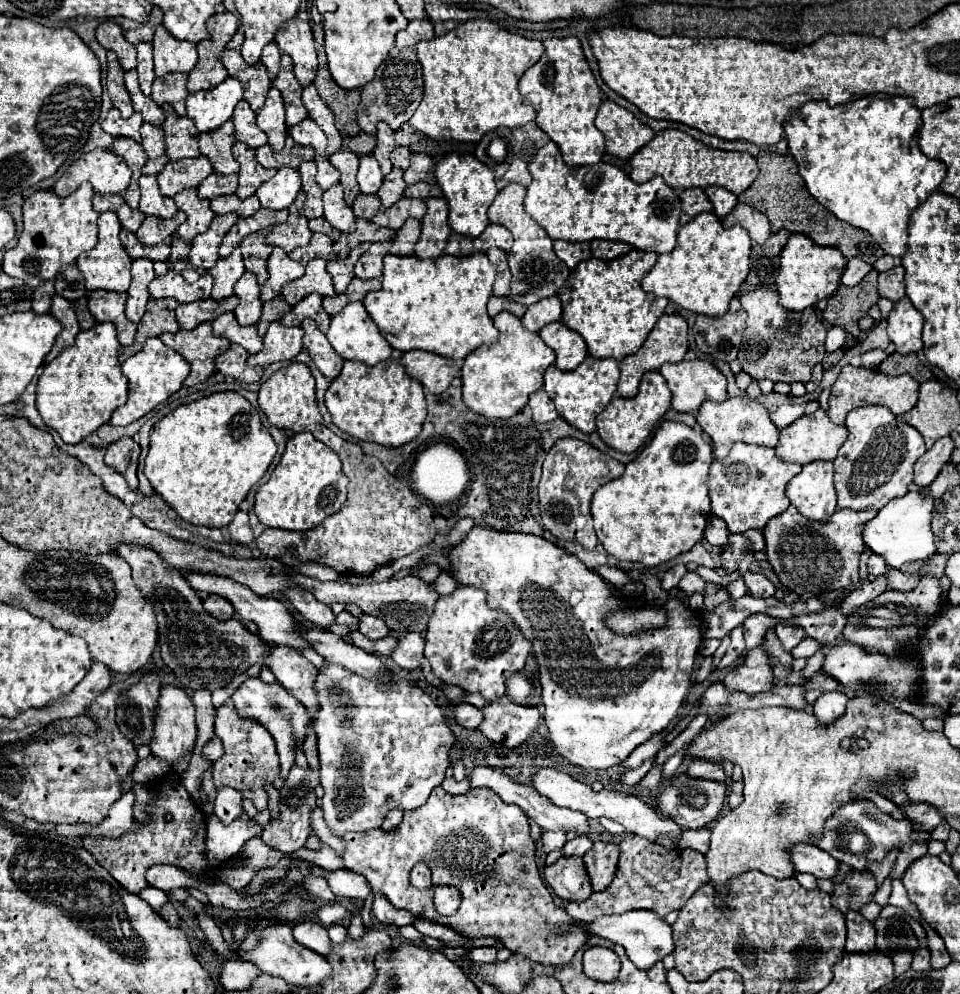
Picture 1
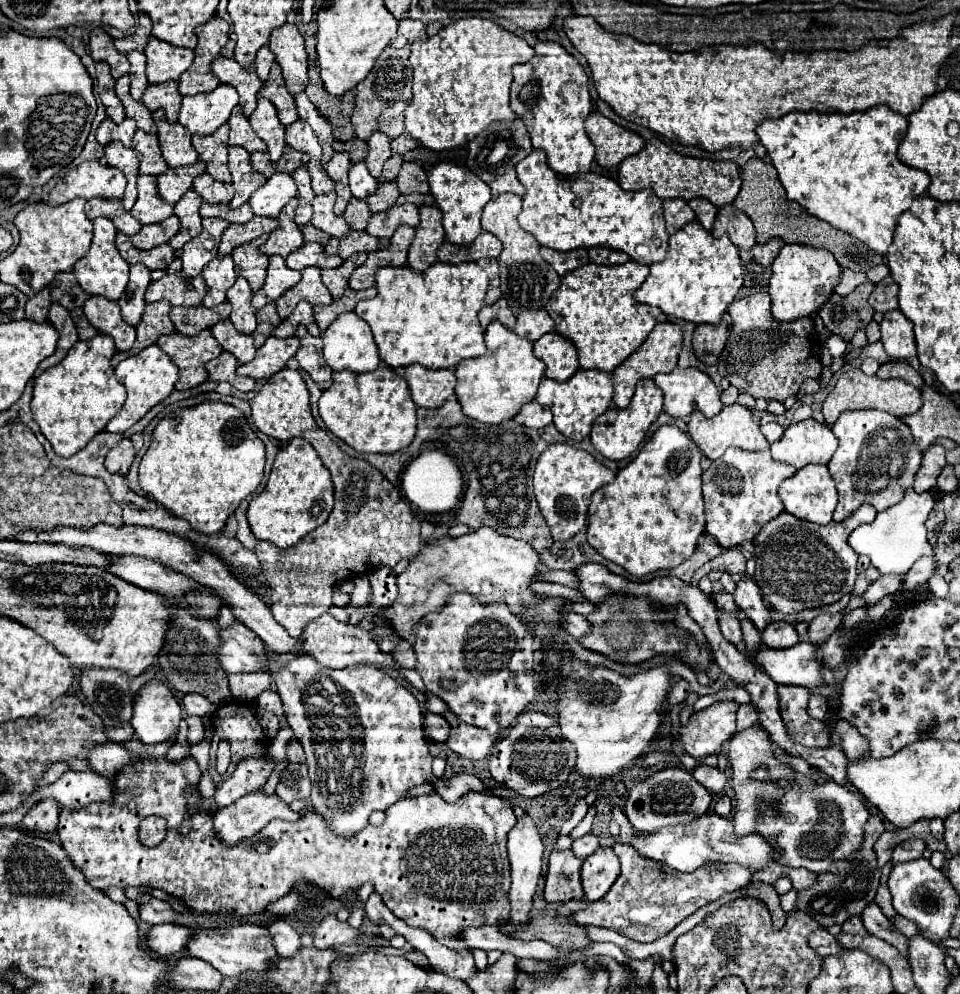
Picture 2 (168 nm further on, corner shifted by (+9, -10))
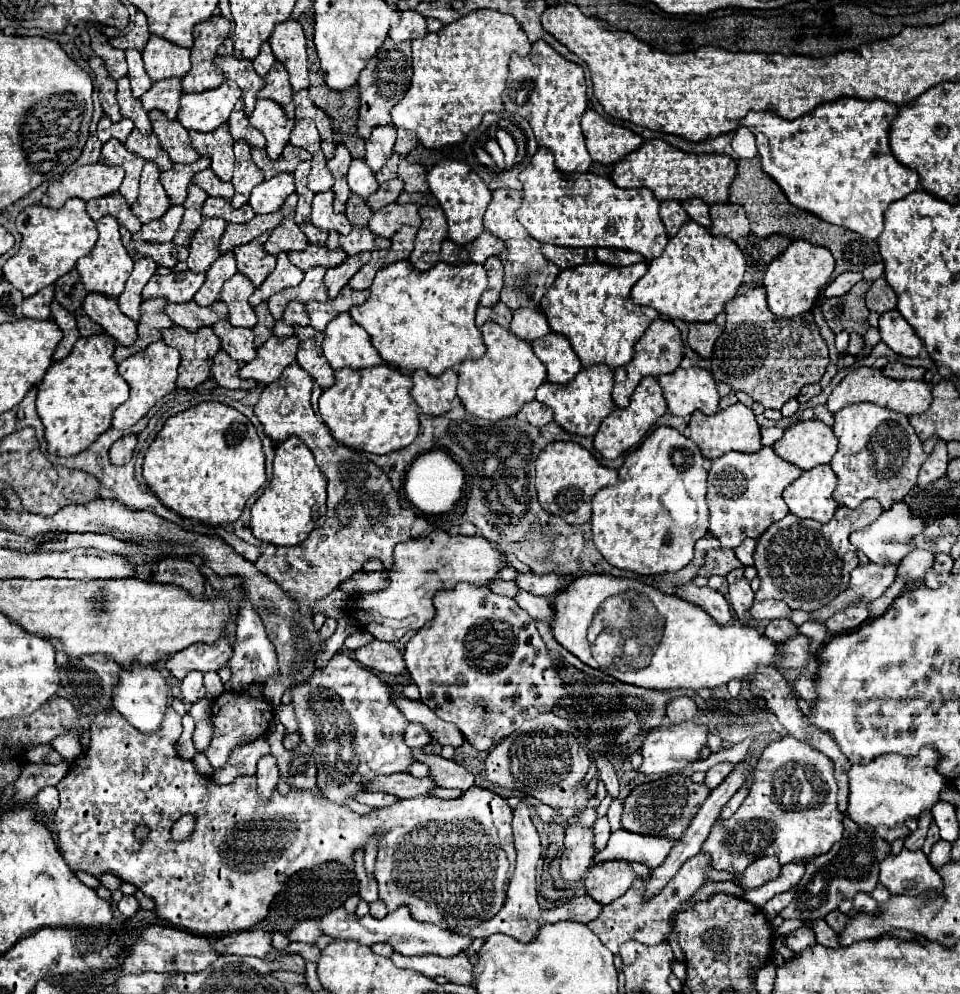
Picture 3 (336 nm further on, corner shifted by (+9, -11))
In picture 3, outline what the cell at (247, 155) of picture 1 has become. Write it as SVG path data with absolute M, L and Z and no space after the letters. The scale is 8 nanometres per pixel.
M235 140L233 150L235 150L235 172L231 182L235 186L235 196L231 198L231 206L241 208L243 204L247 204L251 190L265 178L263 172L255 166L251 158L251 148L245 140Z

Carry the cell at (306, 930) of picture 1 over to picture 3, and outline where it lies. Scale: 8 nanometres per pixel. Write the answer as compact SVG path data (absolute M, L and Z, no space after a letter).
M263 930L253 932L235 932L227 936L219 936L213 942L213 948L221 954L239 954L239 956L257 956L265 958L265 954L273 948L271 934Z

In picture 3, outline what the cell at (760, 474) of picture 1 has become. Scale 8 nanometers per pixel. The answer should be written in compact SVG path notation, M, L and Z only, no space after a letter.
M763 446L755 454L743 454L743 452L727 452L721 458L713 460L713 466L709 470L707 480L707 504L709 504L709 532L721 540L723 548L737 548L745 538L759 538L773 522L781 520L785 514L789 514L789 508L785 500L781 498L783 488L789 486L793 480L801 476L801 468L795 464L783 460L775 454L771 446Z

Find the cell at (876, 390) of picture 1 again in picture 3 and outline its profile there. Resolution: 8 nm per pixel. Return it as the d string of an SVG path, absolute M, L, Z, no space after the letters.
M857 368L853 372L849 372L831 392L827 406L829 412L835 414L839 408L847 406L847 404L857 404L857 402L871 402L877 406L885 406L891 410L897 410L905 416L913 416L913 414L923 414L929 406L931 406L931 388L927 382L923 380L893 380L881 374L881 370L877 368Z

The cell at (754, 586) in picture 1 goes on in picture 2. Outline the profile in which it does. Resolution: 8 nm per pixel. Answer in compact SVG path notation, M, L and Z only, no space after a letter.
M741 579L737 583L737 591L733 597L735 597L735 603L743 609L743 613L755 623L755 627L759 631L765 631L765 627L771 621L769 619L771 607L765 605L765 599L763 599L757 583L753 579Z

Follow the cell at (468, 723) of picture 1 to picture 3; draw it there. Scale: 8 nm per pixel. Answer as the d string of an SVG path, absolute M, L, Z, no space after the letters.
M409 724L405 728L405 744L409 744L411 748L423 748L429 742L431 742L431 736L423 730L423 726Z

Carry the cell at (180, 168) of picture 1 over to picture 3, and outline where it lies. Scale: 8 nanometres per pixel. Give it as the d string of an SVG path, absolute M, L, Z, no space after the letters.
M201 156L193 164L173 164L171 170L161 172L161 184L167 190L171 204L183 204L185 202L187 186L191 184L191 178L197 172L209 168L209 164L211 164L211 160L205 158L205 156Z

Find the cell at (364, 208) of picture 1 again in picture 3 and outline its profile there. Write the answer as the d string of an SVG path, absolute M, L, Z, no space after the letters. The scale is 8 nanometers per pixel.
M351 194L349 200L347 200L345 216L347 216L347 220L349 220L353 226L361 228L361 226L367 226L369 218L371 218L371 208L367 206L367 202L365 202L361 196Z

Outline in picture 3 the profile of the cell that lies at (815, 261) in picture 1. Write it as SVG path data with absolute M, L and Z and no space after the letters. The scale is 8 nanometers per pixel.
M793 240L789 248L777 260L773 260L773 264L769 264L765 272L763 286L767 290L769 310L783 318L793 318L803 312L809 312L817 298L819 288L827 284L833 268L835 260L827 248L809 244L807 240Z

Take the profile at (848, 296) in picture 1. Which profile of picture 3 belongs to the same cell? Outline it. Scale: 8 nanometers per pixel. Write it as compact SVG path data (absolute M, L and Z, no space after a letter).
M863 280L857 282L849 294L841 296L841 298L825 298L821 304L823 316L829 324L829 328L837 334L837 332L857 332L857 334L865 334L869 330L869 310L865 306L865 294L871 288L871 282Z

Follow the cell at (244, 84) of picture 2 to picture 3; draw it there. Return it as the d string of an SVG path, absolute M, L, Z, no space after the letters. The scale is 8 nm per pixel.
M217 56L215 66L223 70L225 78L239 84L243 90L243 102L245 102L245 114L251 116L257 100L257 92L265 86L265 80L253 70L253 64L249 60L239 60L235 56Z

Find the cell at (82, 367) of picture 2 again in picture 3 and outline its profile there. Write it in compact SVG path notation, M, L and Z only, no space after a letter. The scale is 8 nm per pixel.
M109 334L79 338L65 360L53 362L37 392L37 412L45 426L51 454L75 456L87 450L109 426L117 406L127 402L129 386L113 360L115 342Z

